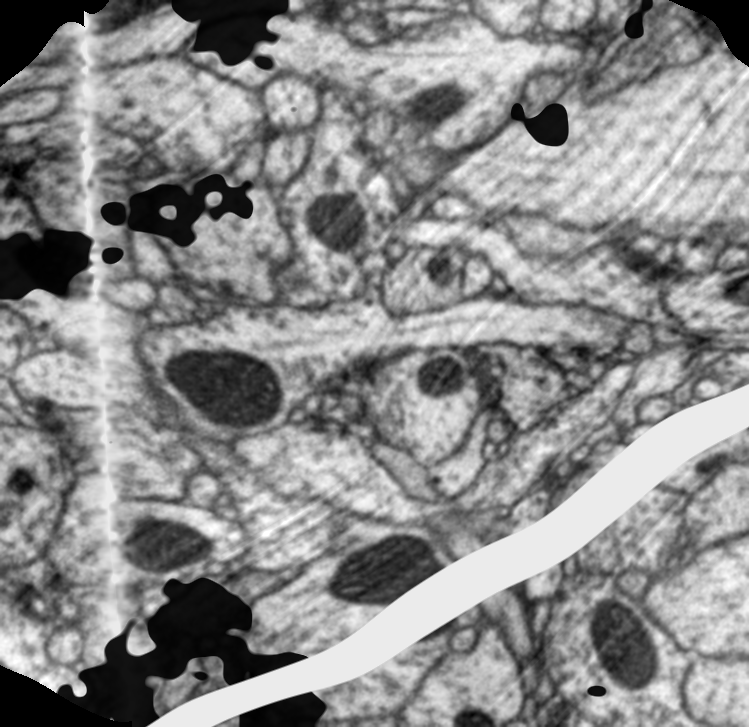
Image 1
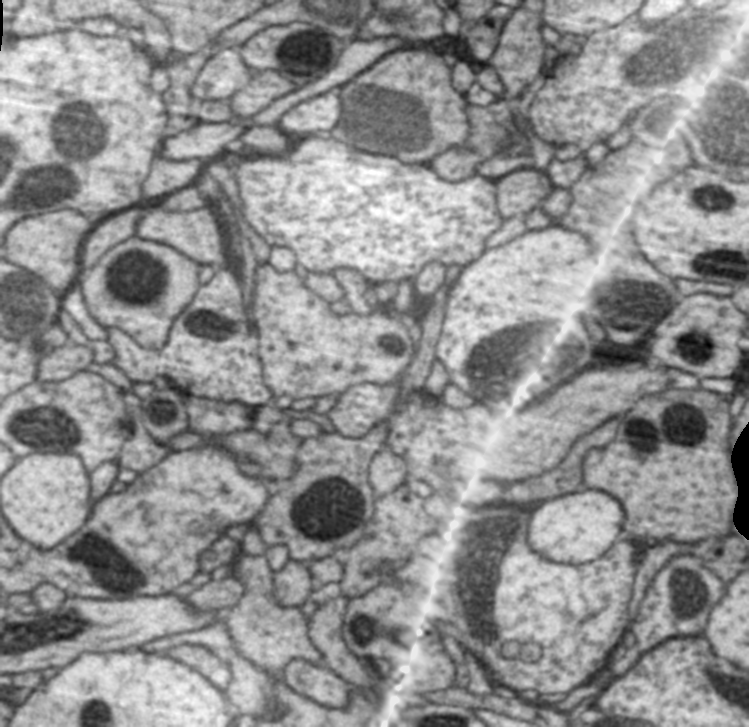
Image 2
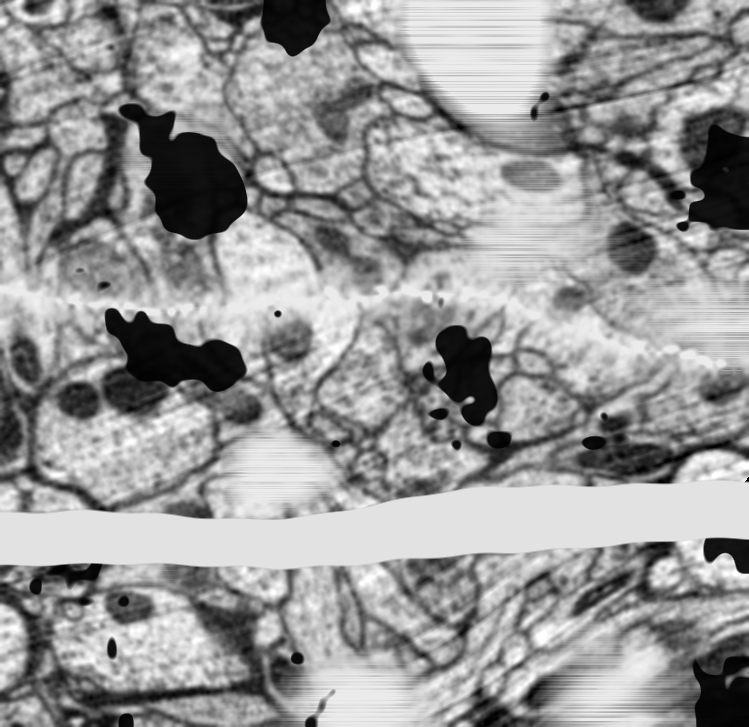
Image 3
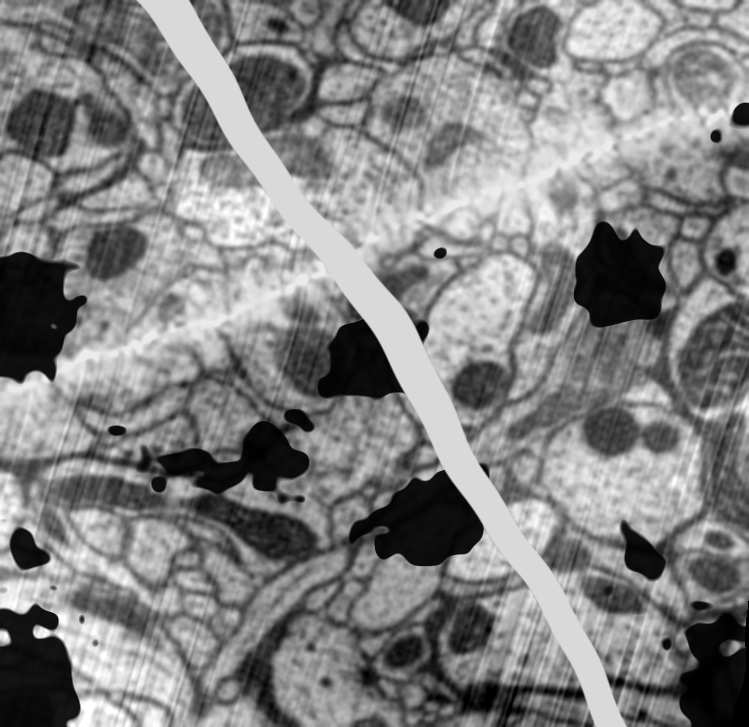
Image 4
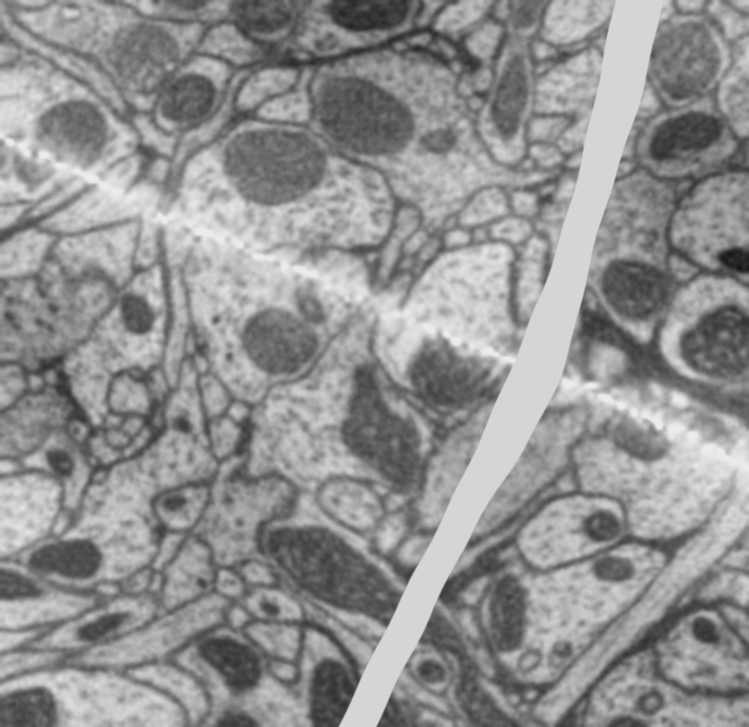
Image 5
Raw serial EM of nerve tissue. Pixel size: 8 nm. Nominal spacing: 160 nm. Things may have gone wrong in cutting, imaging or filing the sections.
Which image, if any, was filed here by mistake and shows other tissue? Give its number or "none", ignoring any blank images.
1

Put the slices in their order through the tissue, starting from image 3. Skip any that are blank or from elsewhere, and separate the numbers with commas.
3, 4, 5, 2

